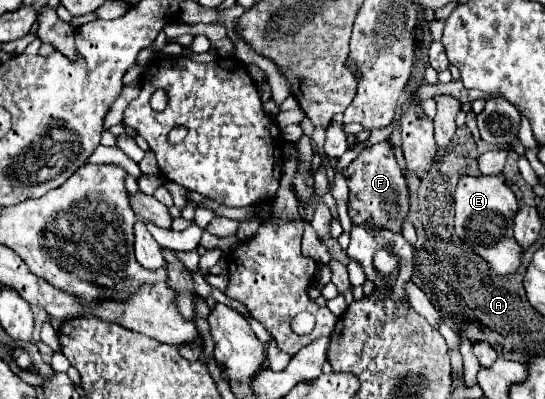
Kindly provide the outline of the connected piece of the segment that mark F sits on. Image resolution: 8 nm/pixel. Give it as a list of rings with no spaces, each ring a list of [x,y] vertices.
[[[378,142],[374,146],[364,148],[356,160],[342,172],[350,188],[348,214],[352,224],[370,224],[374,230],[388,228],[392,232],[400,232],[402,222],[408,214],[408,188],[404,170],[400,168],[390,142]]]

